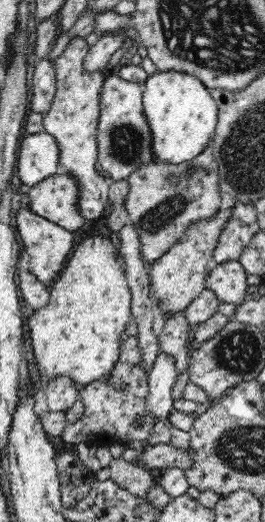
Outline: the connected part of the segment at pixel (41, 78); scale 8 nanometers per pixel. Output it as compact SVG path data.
M49 56L36 63L35 74L31 80L31 111L32 113L45 114L51 109L53 98L57 90L55 85L55 62L51 62Z

